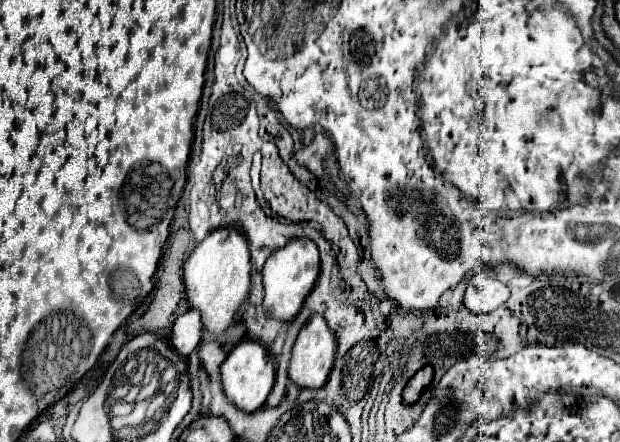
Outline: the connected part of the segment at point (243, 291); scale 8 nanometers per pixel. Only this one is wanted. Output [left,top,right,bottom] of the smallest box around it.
[183,228,251,334]

